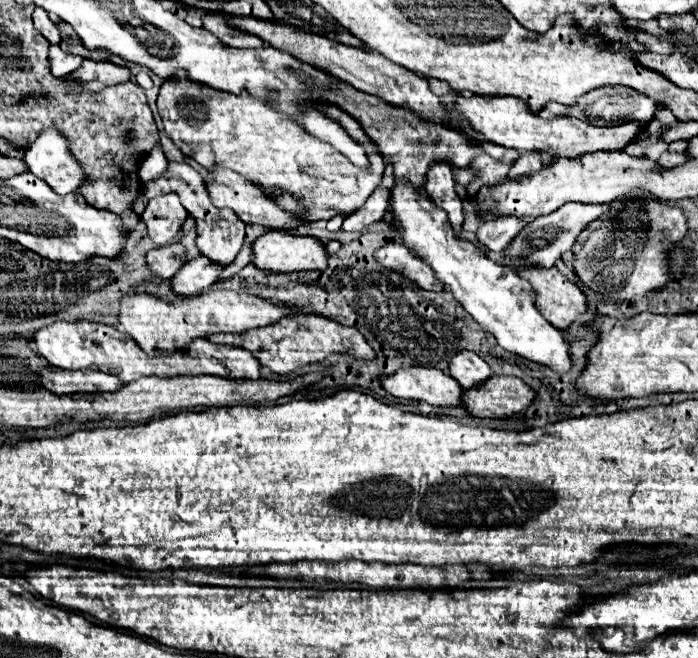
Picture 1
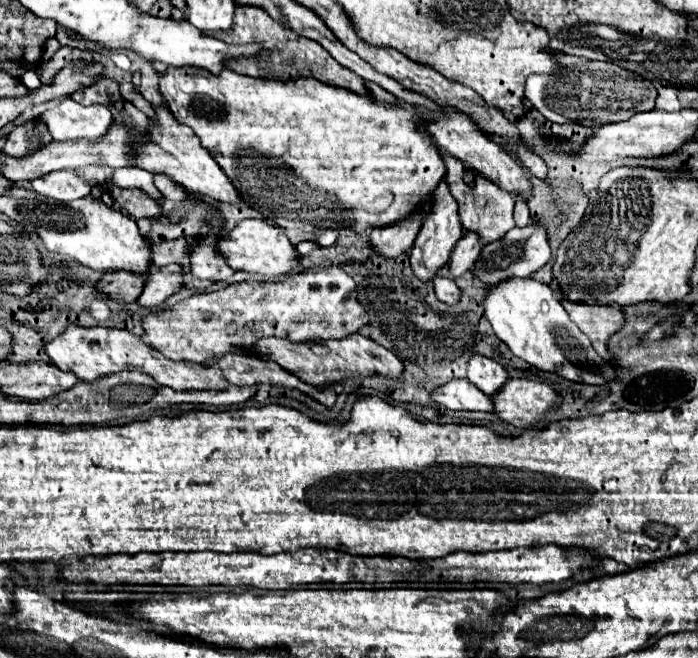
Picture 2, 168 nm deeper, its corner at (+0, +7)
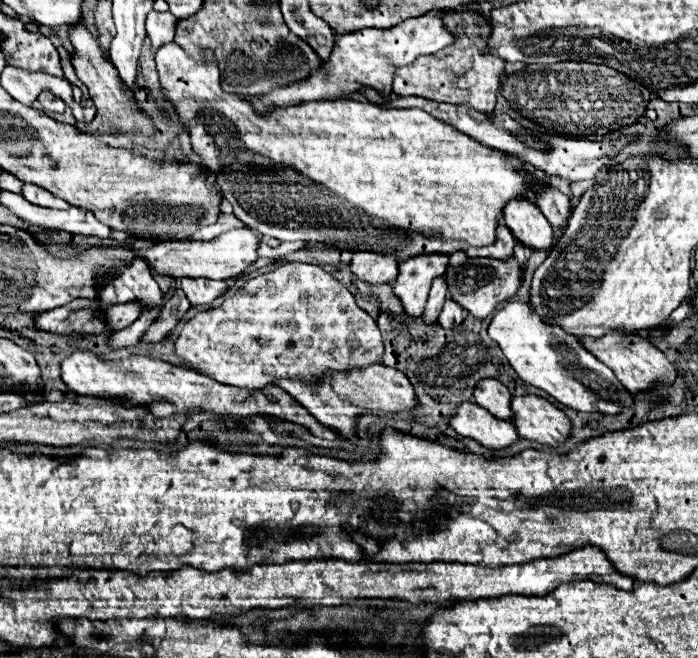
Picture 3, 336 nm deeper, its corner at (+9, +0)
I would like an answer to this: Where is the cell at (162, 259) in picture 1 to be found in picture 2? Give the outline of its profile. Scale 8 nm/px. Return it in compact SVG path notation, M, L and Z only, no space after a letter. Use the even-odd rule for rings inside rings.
M129 271L103 273L101 279L95 283L95 289L97 293L105 293L109 299L127 305L127 303L133 303L135 297L139 297L139 293L143 291L145 279L147 275L135 275Z

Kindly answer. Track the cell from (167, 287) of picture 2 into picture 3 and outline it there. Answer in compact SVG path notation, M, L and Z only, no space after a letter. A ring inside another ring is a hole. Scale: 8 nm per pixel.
M126 302L126 304L114 304L106 308L106 320L110 330L122 330L126 326L130 326L142 312L142 304L134 302Z

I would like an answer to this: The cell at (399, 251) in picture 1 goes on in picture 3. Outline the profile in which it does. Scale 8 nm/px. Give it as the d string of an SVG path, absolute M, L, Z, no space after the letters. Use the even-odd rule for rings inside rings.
M446 298L438 322L440 322L444 328L454 328L454 326L458 326L464 318L466 318L466 312L464 312L452 298Z

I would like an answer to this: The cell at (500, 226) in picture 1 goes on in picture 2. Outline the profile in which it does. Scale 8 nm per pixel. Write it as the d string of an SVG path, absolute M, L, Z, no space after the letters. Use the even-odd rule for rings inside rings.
M471 231L465 233L465 235L459 239L459 243L457 243L457 247L455 247L453 255L451 255L449 271L451 271L453 279L457 279L457 277L461 277L465 271L469 271L469 269L473 267L475 259L479 257L479 253L481 253L479 237L477 237L475 233L471 233Z

